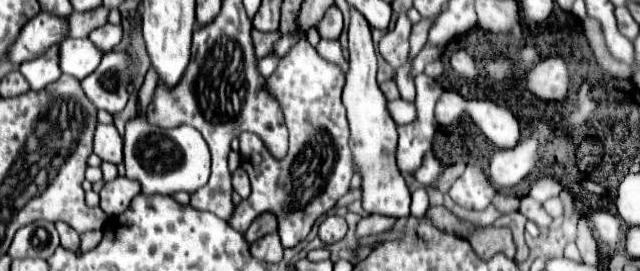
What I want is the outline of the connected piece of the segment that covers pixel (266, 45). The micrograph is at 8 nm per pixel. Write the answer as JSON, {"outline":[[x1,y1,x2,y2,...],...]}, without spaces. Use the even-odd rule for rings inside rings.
{"outline":[[253,29,251,37,255,44,257,58,265,58,273,50,273,42,277,42,279,36,281,36,279,32,257,32,256,29]]}

